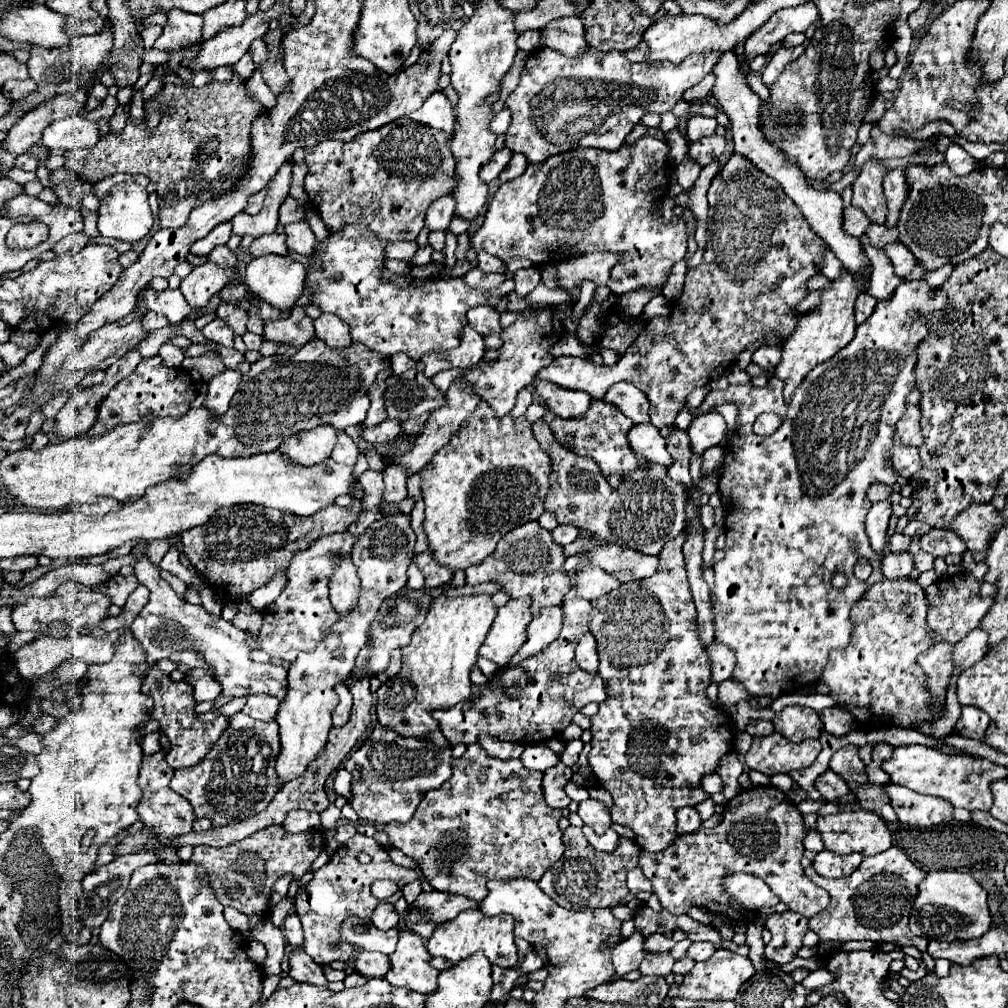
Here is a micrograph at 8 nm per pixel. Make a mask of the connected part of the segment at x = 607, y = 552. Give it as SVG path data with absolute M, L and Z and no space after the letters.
M595 546L589 550L589 562L615 574L621 582L651 578L657 572L657 556L647 556L623 546Z

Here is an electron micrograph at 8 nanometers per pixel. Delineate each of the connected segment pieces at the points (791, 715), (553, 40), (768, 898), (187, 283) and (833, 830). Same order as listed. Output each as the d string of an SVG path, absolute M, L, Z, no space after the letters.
M785 706L773 718L775 730L781 732L791 742L801 742L807 738L819 738L823 728L819 714L805 706Z
M569 16L569 18L559 18L553 20L543 28L543 44L549 48L555 48L563 52L565 56L583 56L587 52L587 42L585 42L585 26L579 16Z
M729 874L723 878L723 890L733 898L739 906L747 910L759 910L763 906L775 906L779 898L771 892L771 888L751 876L751 874Z
M205 262L201 266L195 266L193 272L181 280L179 290L185 296L187 304L191 304L191 308L201 310L209 304L211 296L225 288L231 274L233 272L227 272L213 262Z
M861 808L817 818L817 830L823 834L825 848L833 850L833 852L839 852L839 854L859 852L863 856L873 856L873 854L879 854L879 852L883 852L885 848L891 846L891 834L889 834L889 828L887 828L885 820L877 814L861 810Z

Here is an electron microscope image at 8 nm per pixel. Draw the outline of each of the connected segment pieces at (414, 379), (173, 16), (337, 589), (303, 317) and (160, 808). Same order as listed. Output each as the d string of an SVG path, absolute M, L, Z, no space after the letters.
M409 368L403 376L389 376L385 388L385 410L387 418L395 418L401 424L409 418L435 412L441 408L447 398L439 392L431 378L415 368Z
M173 8L167 14L167 24L165 24L161 36L155 40L153 48L171 52L171 50L179 50L187 44L195 44L201 40L201 28L203 28L203 16Z
M345 556L341 558L337 570L331 576L329 582L329 598L339 614L339 618L349 616L351 608L355 608L359 600L359 578L357 578L357 568L353 566L351 558Z
M295 306L285 320L267 320L265 322L265 340L279 342L279 344L293 344L293 346L303 346L309 340L315 338L313 330L313 320L307 320L307 314L303 306Z
M161 736L161 750L157 754L143 756L143 764L141 764L141 772L139 772L139 780L137 780L139 788L143 790L143 798L137 806L137 812L143 822L143 828L153 832L157 840L173 840L175 836L183 836L183 834L191 832L193 820L195 820L195 812L191 812L191 804L187 804L187 798L179 796L169 786L175 770L165 760L167 748L169 748L169 740L165 736Z

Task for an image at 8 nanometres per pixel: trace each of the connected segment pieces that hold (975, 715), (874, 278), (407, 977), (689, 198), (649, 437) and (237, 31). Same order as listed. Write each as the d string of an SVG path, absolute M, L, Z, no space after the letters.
M961 706L961 716L953 728L953 734L983 740L987 732L987 724L989 724L989 716L981 708Z
M863 234L859 240L861 240L863 250L871 262L871 276L869 276L867 292L877 300L891 298L891 294L897 288L897 284L901 282L901 278L895 276L895 272L891 268L891 260L887 260L887 254L881 248L875 248L867 234Z
M399 930L399 944L395 952L389 956L391 970L385 980L393 986L405 986L413 992L433 992L439 970L429 966L429 952L425 948L423 938L413 932Z
M713 162L701 170L701 176L697 178L695 186L689 192L681 192L675 196L675 204L691 210L697 218L697 232L695 240L699 248L705 248L707 236L705 236L705 222L707 222L707 188L711 184L711 178L719 172L719 162Z
M639 424L633 426L627 434L631 448L645 456L649 462L661 464L661 466L671 466L673 458L667 452L667 442L665 438L659 434L659 428L655 428L653 424Z
M273 6L269 8L267 12L257 12L255 16L249 16L245 18L245 22L241 26L235 26L235 28L225 28L223 32L215 34L213 38L207 38L203 42L199 42L199 52L195 58L183 58L181 60L181 66L183 70L215 70L219 66L233 66L251 46L251 42L255 38L261 38L265 32L267 32L267 24L271 18L279 18L281 14L291 14L291 8L289 6Z

